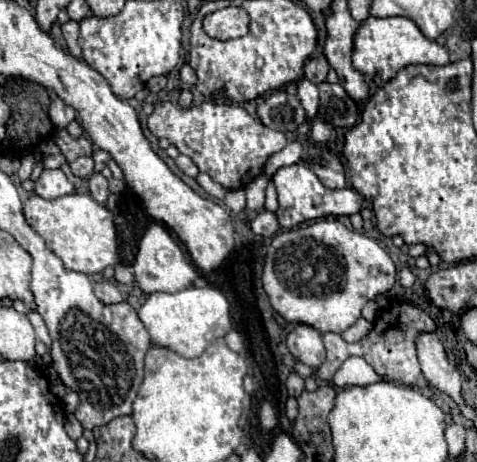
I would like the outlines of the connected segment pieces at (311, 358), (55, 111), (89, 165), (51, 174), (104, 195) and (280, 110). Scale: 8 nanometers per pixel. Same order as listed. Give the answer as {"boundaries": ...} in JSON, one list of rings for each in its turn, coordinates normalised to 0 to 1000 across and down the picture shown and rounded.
{"boundaries":[[[[637,699],[616,703],[616,712],[604,721],[604,755],[616,768],[616,777],[642,786],[654,799],[667,799],[679,786],[679,742],[675,742],[675,725]]],[[[113,214],[109,223],[105,223],[105,258],[109,258],[109,266],[122,275],[122,279],[134,279],[147,262],[155,262],[159,258],[159,240],[147,232],[147,227],[138,227],[130,214]]],[[[164,340],[159,348],[147,353],[147,366],[151,366],[151,374],[159,383],[180,387],[180,383],[189,383],[197,374],[197,348],[193,348],[193,340]]],[[[92,366],[88,379],[75,392],[75,409],[71,409],[84,426],[92,431],[117,431],[130,422],[143,422],[155,413],[155,400],[143,392],[143,383],[134,379],[130,366]]],[[[197,374],[197,379],[189,383],[189,422],[197,426],[201,439],[222,444],[222,431],[226,431],[226,392],[222,392],[218,379]]],[[[579,197],[541,232],[549,266],[574,284],[612,288],[642,262],[642,240],[621,206]]]]}

